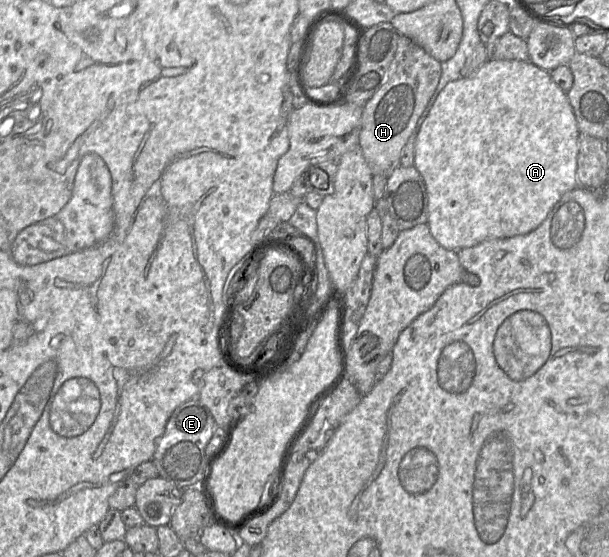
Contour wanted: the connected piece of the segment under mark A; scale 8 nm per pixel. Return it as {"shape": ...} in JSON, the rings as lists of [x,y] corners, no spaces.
{"shape":[[[487,60],[471,77],[450,81],[439,93],[424,120],[414,147],[414,167],[423,177],[428,195],[427,224],[434,239],[445,249],[459,251],[492,238],[509,238],[529,233],[548,216],[562,196],[577,186],[577,158],[581,132],[572,106],[564,92],[551,78],[550,72],[531,61]]]}

